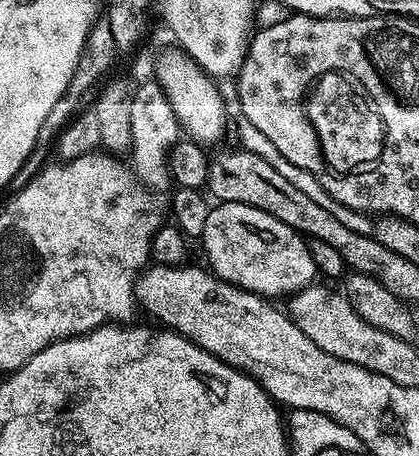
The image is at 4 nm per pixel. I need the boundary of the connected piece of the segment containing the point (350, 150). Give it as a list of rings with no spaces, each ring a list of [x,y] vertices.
[[[327,72],[311,87],[305,108],[323,162],[333,172],[353,173],[378,162],[385,151],[383,119],[374,104],[342,72]]]

